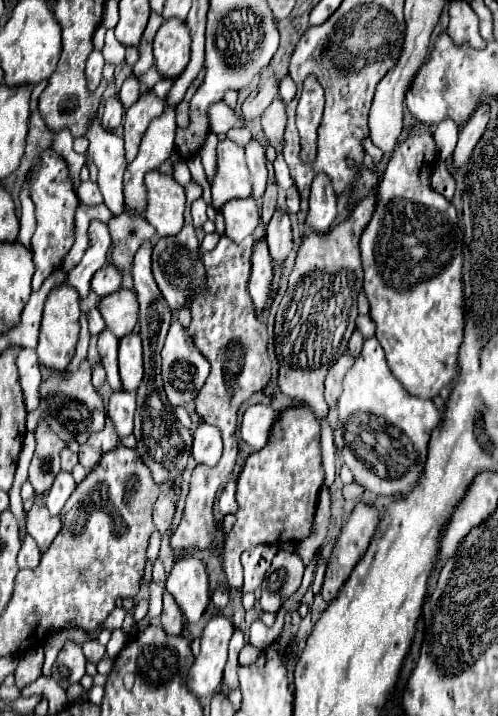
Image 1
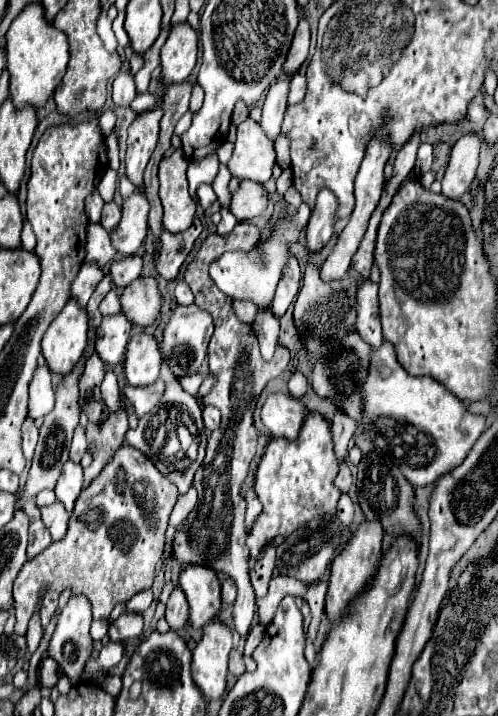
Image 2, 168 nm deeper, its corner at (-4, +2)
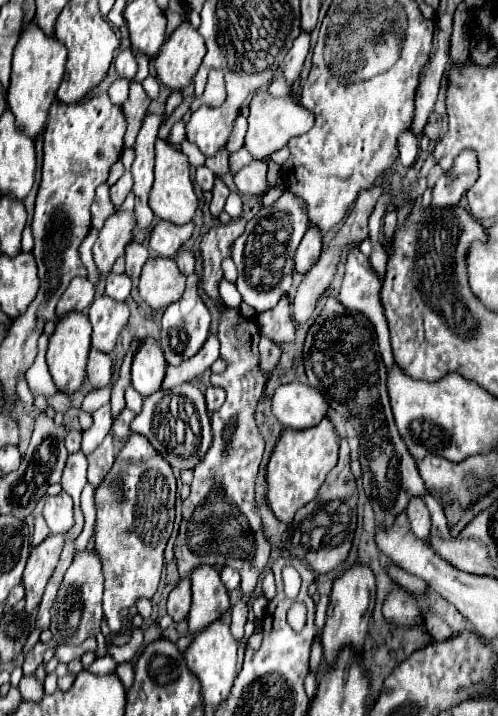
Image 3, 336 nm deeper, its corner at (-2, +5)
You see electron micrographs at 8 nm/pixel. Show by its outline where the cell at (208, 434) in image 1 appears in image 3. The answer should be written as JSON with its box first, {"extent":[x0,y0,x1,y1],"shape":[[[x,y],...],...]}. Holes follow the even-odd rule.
{"extent":[206,387,224,413],"shape":[[[208,387],[206,389],[206,405],[208,405],[208,411],[214,413],[216,409],[220,409],[220,405],[224,403],[224,389],[218,389],[218,387]]]}

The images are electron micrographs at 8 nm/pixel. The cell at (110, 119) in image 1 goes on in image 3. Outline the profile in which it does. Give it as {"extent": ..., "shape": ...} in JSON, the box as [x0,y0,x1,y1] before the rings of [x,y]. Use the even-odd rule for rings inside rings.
{"extent":[116,49,136,81],"shape":[[[132,49],[120,51],[120,55],[116,57],[116,73],[122,79],[128,79],[128,81],[134,79],[134,75],[136,75],[136,59],[134,59]]]}

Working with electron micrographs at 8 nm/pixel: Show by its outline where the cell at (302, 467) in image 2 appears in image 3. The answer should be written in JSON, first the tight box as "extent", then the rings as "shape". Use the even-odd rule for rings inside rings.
{"extent":[266,417,338,523],"shape":[[[324,417],[316,427],[304,431],[284,429],[270,455],[266,467],[266,503],[282,523],[290,523],[300,507],[312,501],[326,481],[328,473],[338,463],[338,435],[328,417]]]}

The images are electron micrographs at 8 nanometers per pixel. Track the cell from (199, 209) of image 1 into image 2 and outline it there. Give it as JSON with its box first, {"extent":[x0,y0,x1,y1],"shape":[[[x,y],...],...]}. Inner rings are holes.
{"extent":[196,184,216,210],"shape":[[[200,184],[198,190],[196,190],[196,194],[198,194],[200,206],[202,206],[204,210],[216,202],[216,194],[214,194],[214,190],[212,190],[212,184]]]}

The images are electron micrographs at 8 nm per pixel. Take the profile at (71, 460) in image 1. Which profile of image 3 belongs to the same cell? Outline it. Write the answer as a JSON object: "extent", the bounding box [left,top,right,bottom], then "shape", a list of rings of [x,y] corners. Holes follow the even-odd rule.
{"extent":[66,429,82,453],"shape":[[[70,429],[68,431],[68,437],[66,437],[66,449],[68,449],[68,453],[80,451],[80,441],[82,441],[82,431]]]}

